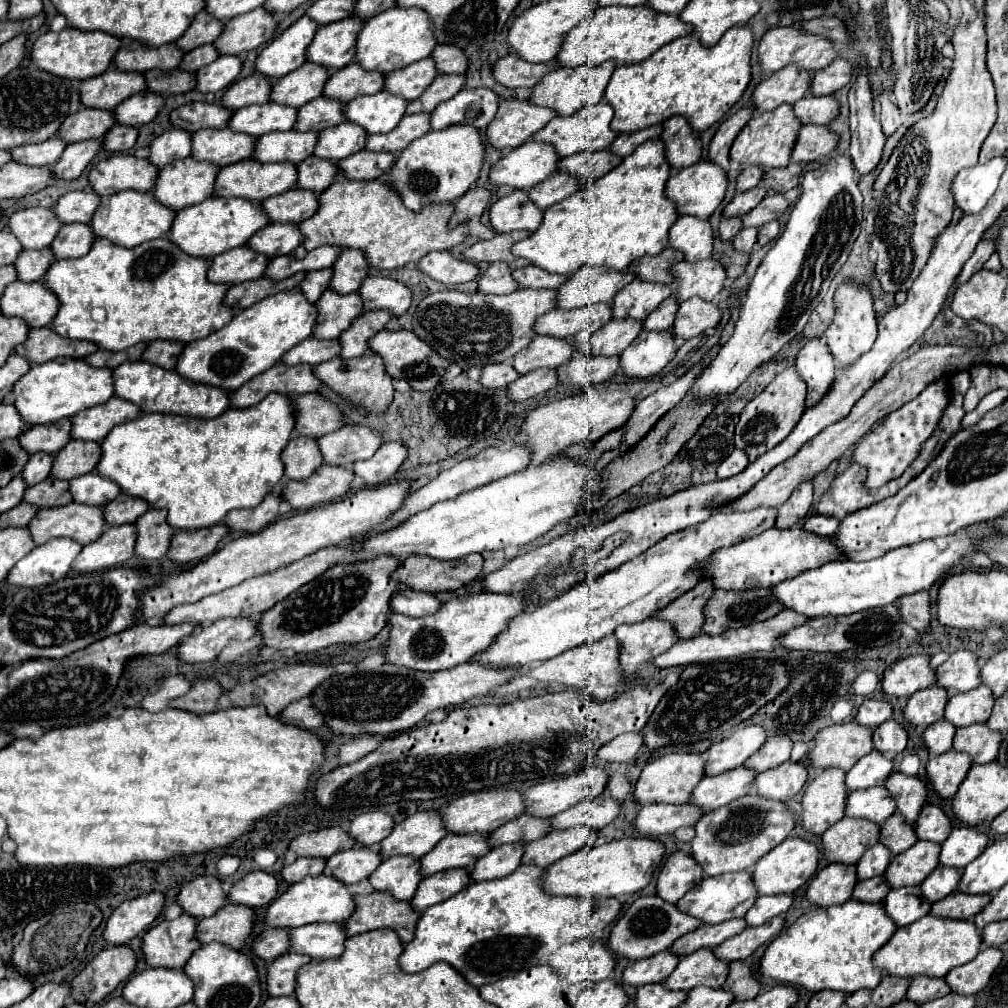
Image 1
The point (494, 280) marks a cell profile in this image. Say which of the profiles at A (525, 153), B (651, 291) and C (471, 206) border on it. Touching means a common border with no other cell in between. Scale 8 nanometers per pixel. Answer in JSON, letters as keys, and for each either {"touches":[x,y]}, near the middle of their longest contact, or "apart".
{"A":"apart","B":"apart","C":"apart"}

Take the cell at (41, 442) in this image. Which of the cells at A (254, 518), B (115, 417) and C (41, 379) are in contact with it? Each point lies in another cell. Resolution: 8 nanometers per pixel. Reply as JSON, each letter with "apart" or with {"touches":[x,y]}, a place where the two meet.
{"A":"apart","B":{"touches":[71,428]},"C":{"touches":[52,422]}}

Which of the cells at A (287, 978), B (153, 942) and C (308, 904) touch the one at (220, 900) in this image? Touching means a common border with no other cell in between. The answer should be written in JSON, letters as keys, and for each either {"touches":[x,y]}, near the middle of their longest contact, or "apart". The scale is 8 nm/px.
{"A":"apart","B":{"touches":[192,915]},"C":"apart"}

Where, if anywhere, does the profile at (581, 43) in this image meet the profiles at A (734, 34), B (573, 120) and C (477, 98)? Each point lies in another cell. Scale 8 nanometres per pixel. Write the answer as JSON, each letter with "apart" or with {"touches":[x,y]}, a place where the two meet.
{"A":{"touches":[655,51]},"B":"apart","C":"apart"}

